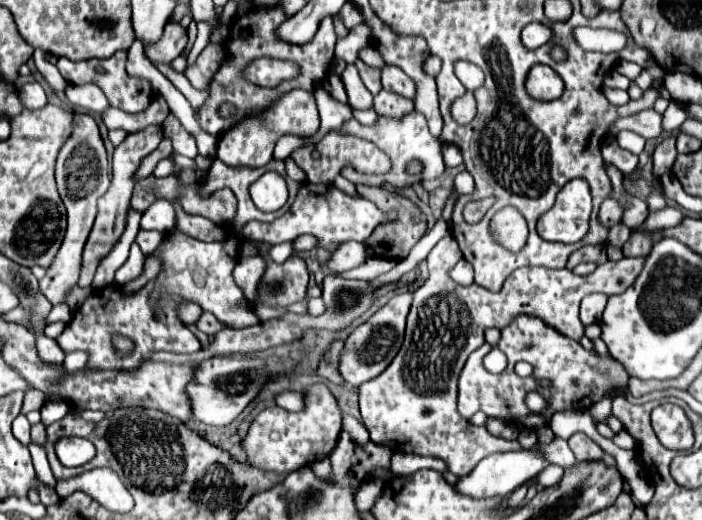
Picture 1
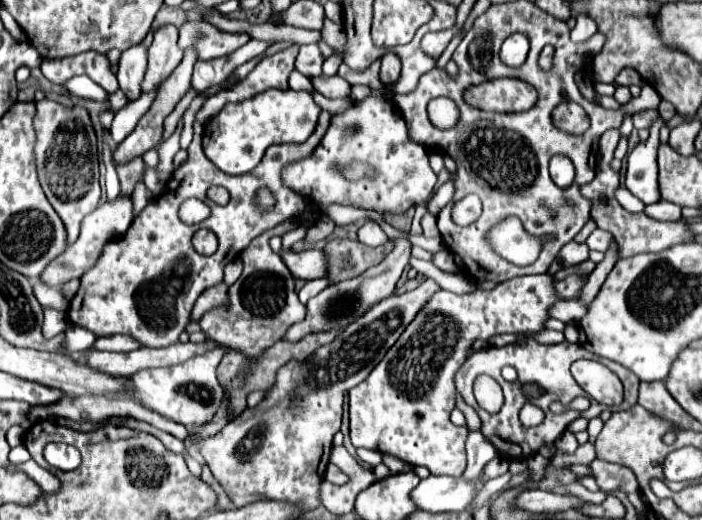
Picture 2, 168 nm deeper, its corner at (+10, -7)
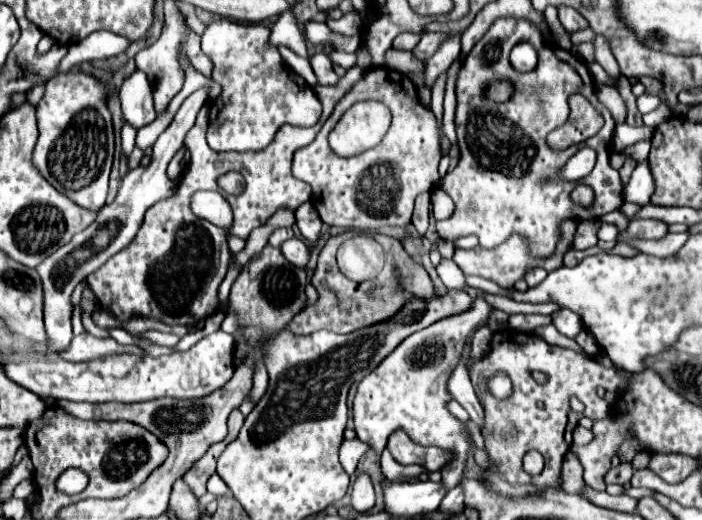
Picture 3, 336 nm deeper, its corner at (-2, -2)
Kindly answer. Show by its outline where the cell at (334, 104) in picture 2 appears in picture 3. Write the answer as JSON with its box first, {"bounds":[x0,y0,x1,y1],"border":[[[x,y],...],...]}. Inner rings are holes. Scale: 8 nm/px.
{"bounds":[278,45,318,83],"border":[[[280,45],[278,47],[278,51],[280,51],[280,55],[282,55],[282,59],[300,75],[300,77],[304,77],[306,81],[310,81],[310,83],[318,83],[316,81],[316,75],[314,75],[314,71],[312,71],[312,67],[310,67],[310,61],[306,59],[306,57],[300,57],[300,55],[296,55],[290,47],[284,47],[284,45]]]}

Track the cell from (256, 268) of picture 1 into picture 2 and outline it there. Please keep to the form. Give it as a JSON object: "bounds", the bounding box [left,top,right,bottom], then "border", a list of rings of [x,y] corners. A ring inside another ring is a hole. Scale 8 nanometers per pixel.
{"bounds":[224,260,242,286],"border":[[[240,260],[230,262],[230,264],[224,268],[224,282],[226,282],[228,286],[232,286],[232,284],[238,280],[240,272],[242,272],[242,262],[240,262]]]}

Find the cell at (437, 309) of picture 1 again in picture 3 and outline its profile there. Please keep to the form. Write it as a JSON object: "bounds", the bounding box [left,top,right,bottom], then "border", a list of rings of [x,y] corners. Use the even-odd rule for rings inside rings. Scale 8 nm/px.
{"bounds":[352,299,492,490],"border":[[[474,299],[470,311],[440,319],[438,323],[406,337],[368,377],[358,383],[352,405],[354,429],[358,433],[358,439],[368,443],[370,449],[378,453],[382,453],[388,437],[398,427],[404,429],[420,445],[436,445],[452,451],[456,457],[441,470],[441,482],[446,490],[456,487],[458,481],[464,477],[462,471],[470,453],[468,427],[464,427],[446,409],[446,403],[452,399],[446,391],[446,383],[450,373],[458,365],[458,357],[468,333],[478,327],[478,323],[486,321],[490,311],[492,307],[484,299]]]}

